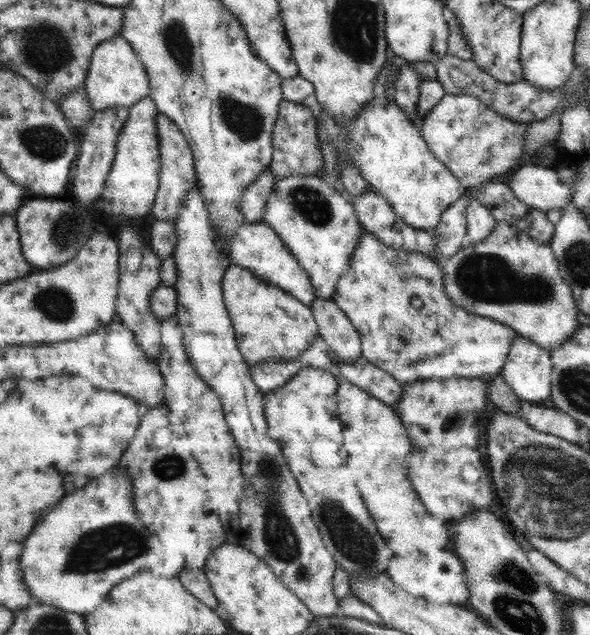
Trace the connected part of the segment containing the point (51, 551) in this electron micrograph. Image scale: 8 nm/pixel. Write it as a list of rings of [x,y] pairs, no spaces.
[[[118,466],[111,467],[97,478],[91,478],[81,488],[65,494],[58,506],[40,521],[22,543],[20,573],[37,603],[83,616],[92,613],[117,583],[137,572],[174,578],[186,569],[182,553],[162,544],[156,535],[144,529],[134,505],[131,479]]]

